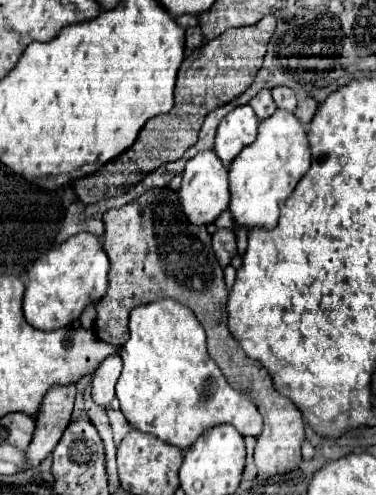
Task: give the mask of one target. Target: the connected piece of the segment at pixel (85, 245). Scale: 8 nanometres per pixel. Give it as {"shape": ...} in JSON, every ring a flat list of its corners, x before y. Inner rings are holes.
{"shape":[[78,233,44,253,28,271,28,285,24,291,24,317,26,321,40,331,54,331,68,327,78,321,82,311,100,301,108,289,110,261,106,251,100,245,100,239,92,233]]}

